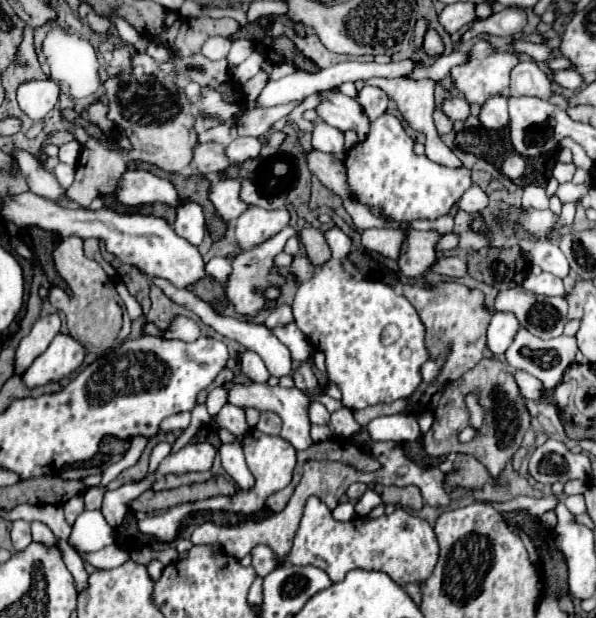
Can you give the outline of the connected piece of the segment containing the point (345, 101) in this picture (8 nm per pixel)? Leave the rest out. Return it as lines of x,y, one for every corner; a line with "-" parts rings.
327,93
327,99
317,107
317,113
325,123
343,131
345,153
358,142
358,137
359,141
367,139
371,121
363,113
363,107
357,103
357,99
351,99
343,93

